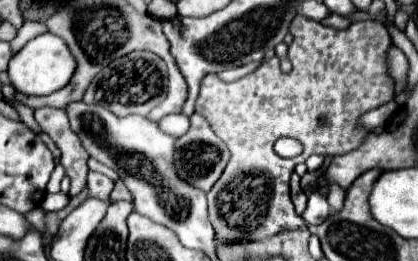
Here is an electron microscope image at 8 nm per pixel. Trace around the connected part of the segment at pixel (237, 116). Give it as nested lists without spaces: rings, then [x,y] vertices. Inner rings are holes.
[[[296,16],[288,28],[292,34],[292,44],[288,46],[286,58],[292,64],[290,72],[280,70],[280,58],[274,56],[270,60],[262,60],[262,64],[234,82],[222,82],[216,74],[204,76],[200,84],[200,96],[196,100],[196,114],[204,116],[218,138],[222,138],[230,150],[230,162],[218,182],[208,192],[208,210],[210,222],[216,232],[216,240],[220,244],[230,242],[252,242],[274,236],[284,230],[306,228],[308,224],[302,216],[296,214],[294,204],[290,200],[290,174],[294,166],[304,162],[312,154],[322,156],[340,156],[356,150],[368,130],[362,130],[360,116],[362,112],[370,112],[390,100],[394,100],[394,78],[388,74],[386,52],[392,46],[392,38],[384,24],[376,20],[354,22],[346,30],[334,30],[322,26],[304,16]],[[282,136],[298,138],[304,144],[304,152],[298,158],[280,158],[274,152],[274,142]]]

